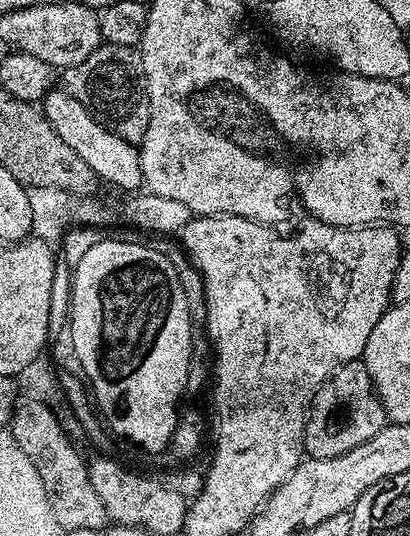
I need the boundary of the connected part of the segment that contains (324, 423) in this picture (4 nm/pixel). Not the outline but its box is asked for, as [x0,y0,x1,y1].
[303,360,385,458]

